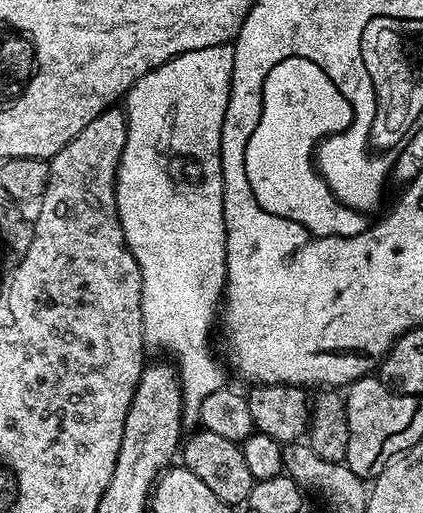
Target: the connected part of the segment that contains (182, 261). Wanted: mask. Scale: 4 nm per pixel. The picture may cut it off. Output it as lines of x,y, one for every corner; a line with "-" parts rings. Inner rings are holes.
229,44
214,45
210,49
198,49
190,53
175,55
162,65
158,65
150,73
140,78
126,96
126,114
128,117
128,132
126,145
120,154
120,164
116,167
116,208
122,225
122,233
134,261
138,261
138,269
142,277
142,325
144,326
144,341
149,348
157,347
165,351
176,368
180,377
180,392
184,402
182,423
185,428
192,429
200,423
200,410
203,399
226,387
224,371
226,367
212,356
208,348
208,338
212,335
212,322
217,322
218,308
222,303
224,285
228,278
226,273
226,229
224,228
224,178
222,177
222,161
220,160
220,134
224,124
224,114
228,108
228,98
232,92
232,70
234,69
234,50

